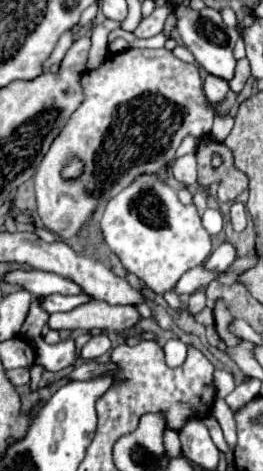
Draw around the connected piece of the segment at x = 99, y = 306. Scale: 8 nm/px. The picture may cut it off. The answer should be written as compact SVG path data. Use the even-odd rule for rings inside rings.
M90 301L88 305L80 305L68 313L52 313L48 319L48 327L54 331L102 329L122 333L126 329L132 329L138 317L140 315L132 305L110 305L104 301Z

